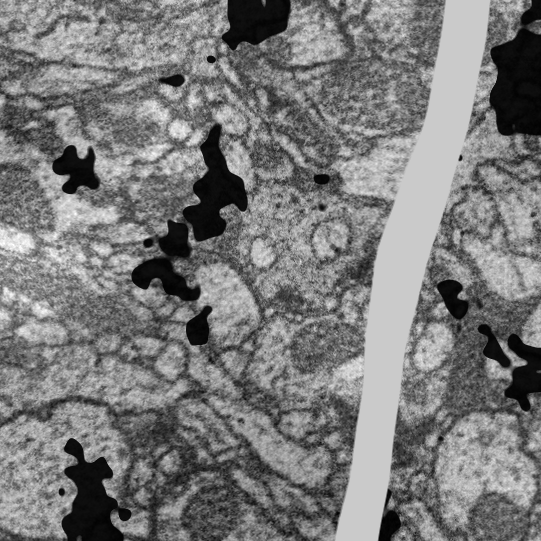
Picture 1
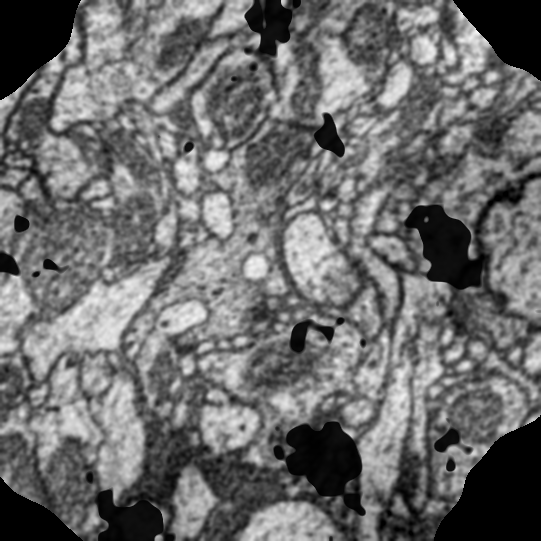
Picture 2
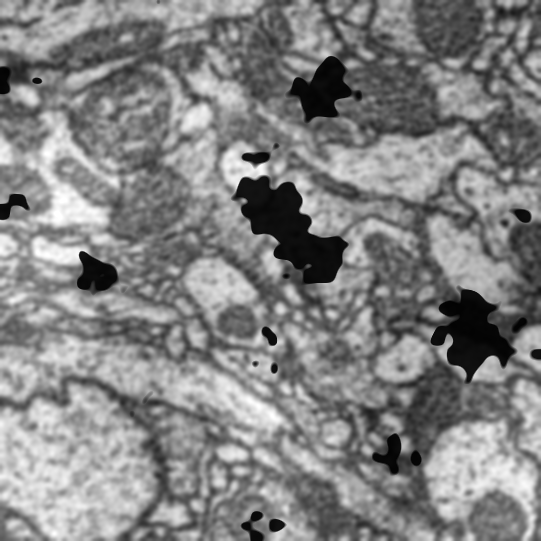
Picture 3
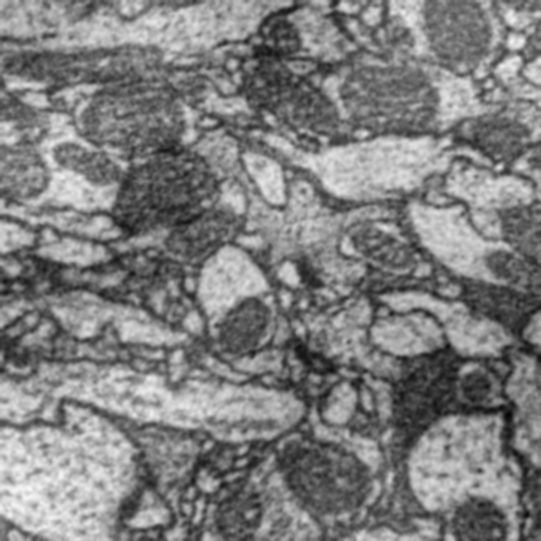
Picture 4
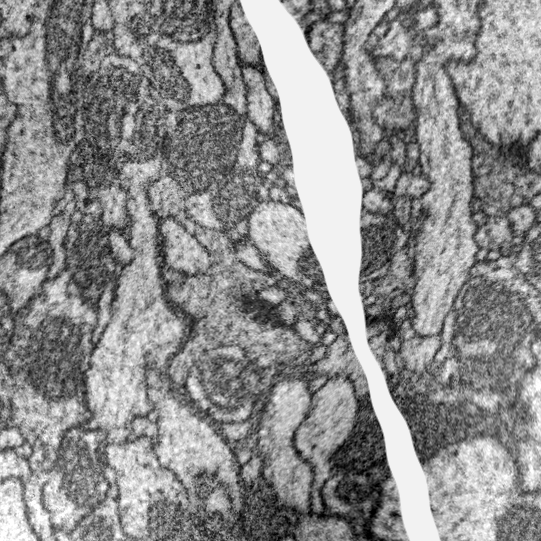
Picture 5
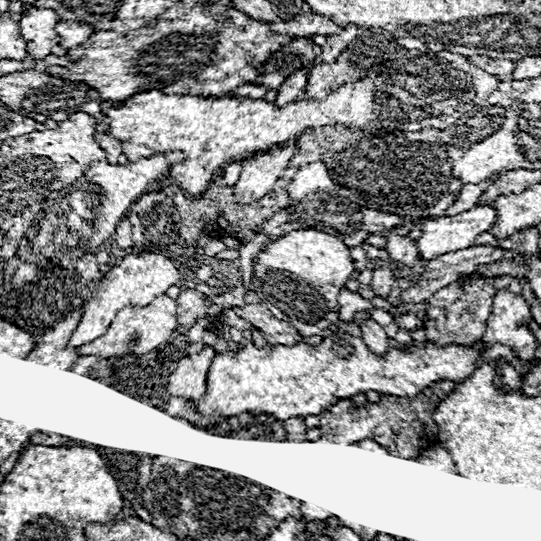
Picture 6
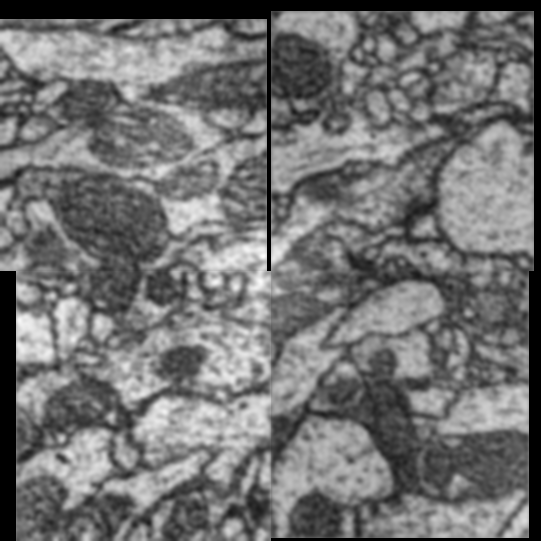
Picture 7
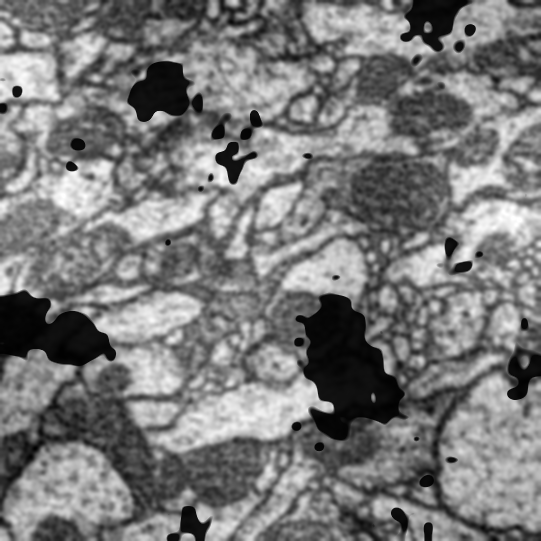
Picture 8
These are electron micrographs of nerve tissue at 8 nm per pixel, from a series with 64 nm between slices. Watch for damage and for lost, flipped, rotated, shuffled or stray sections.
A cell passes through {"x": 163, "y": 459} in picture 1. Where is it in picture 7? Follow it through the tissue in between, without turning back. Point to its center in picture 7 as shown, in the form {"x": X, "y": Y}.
{"x": 355, "y": 239}

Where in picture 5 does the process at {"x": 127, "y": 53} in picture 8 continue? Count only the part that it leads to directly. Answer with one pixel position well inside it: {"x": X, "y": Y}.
{"x": 10, "y": 437}

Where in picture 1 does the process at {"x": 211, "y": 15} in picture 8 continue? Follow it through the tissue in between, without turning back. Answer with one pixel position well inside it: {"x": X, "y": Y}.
{"x": 353, "y": 7}

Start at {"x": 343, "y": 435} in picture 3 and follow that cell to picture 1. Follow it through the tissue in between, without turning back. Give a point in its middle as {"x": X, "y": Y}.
{"x": 295, "y": 425}

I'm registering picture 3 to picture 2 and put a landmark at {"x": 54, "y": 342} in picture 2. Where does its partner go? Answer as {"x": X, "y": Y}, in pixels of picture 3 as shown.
{"x": 459, "y": 149}

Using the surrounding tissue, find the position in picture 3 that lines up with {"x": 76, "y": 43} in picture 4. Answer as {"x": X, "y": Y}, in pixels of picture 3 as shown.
{"x": 60, "y": 29}

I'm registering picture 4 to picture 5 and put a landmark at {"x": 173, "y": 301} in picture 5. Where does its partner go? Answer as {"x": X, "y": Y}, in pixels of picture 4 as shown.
{"x": 312, "y": 191}

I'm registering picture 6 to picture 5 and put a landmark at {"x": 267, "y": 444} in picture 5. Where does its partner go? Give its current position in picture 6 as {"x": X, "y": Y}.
{"x": 117, "y": 276}

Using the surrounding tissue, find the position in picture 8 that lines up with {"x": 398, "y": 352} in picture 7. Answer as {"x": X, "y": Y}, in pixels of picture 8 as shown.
{"x": 127, "y": 367}

